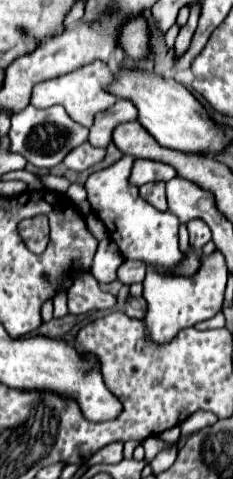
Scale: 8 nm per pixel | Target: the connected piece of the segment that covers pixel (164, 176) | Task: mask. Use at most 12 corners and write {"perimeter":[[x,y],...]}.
{"perimeter":[[136,159],[130,183],[170,181],[176,171],[160,161]]}

